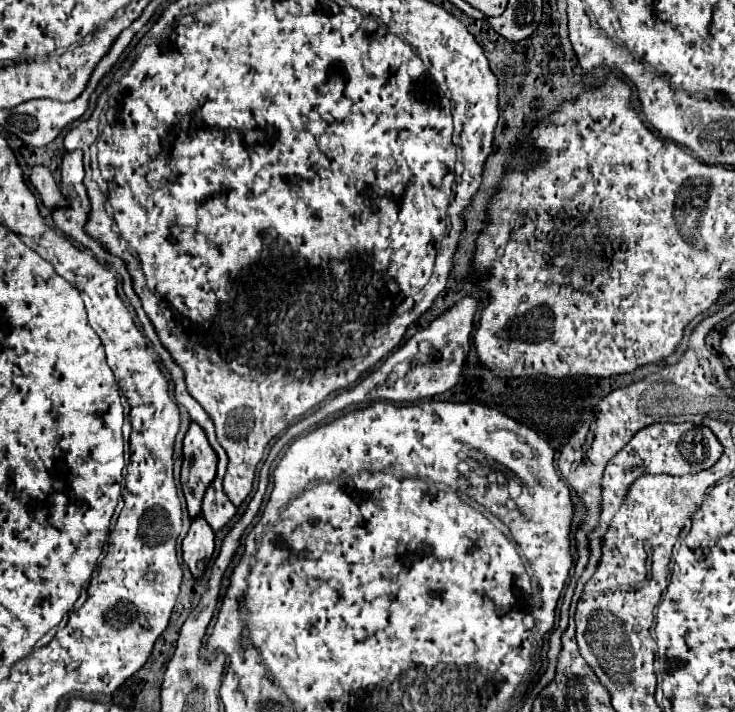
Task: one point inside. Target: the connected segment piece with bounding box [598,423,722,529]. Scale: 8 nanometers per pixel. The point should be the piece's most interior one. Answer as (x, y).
(673, 448)

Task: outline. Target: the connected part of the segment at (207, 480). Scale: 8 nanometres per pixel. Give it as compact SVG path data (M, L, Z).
M190 423L190 429L184 439L184 463L182 463L182 489L192 519L200 515L202 497L216 477L216 453L208 445L204 431Z

